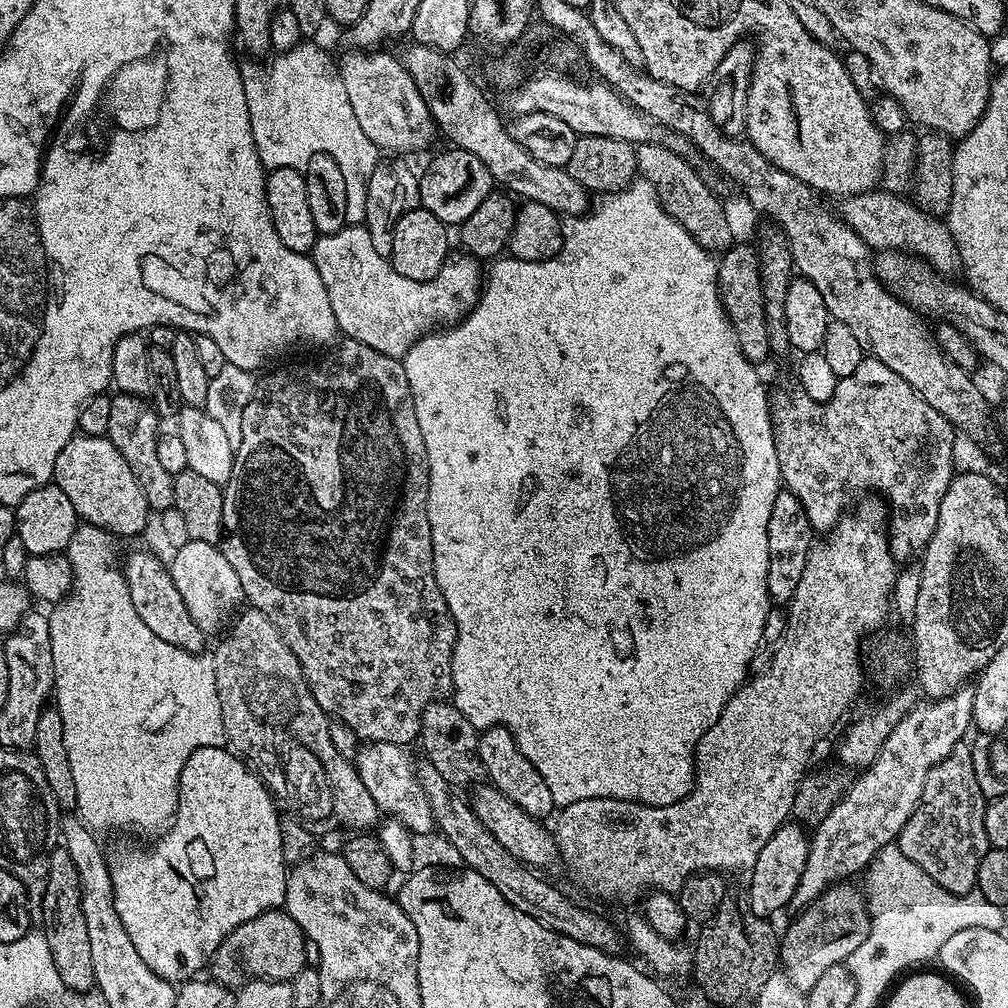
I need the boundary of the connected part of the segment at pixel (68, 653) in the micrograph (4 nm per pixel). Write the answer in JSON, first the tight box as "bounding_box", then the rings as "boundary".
{"bounding_box":[47,522,225,834],"boundary":[[[83,522],[77,523],[68,543],[66,554],[72,567],[72,590],[47,613],[50,650],[54,658],[54,706],[62,714],[62,738],[66,738],[66,758],[70,758],[70,771],[74,778],[75,811],[80,819],[96,834],[112,832],[115,828],[121,828],[124,832],[159,833],[176,815],[176,806],[180,803],[180,775],[186,758],[190,758],[190,754],[199,748],[219,748],[225,743],[222,706],[216,689],[215,672],[188,672],[188,664],[184,661],[187,660],[186,653],[158,638],[158,634],[142,622],[138,610],[134,610],[134,602],[130,602],[130,590],[123,571],[119,567],[112,568],[112,543],[113,537],[104,529]]]}

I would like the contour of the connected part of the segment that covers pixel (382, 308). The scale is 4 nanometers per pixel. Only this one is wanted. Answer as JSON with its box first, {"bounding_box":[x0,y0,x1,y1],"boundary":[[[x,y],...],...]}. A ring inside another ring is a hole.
{"bounding_box":[310,226,482,358],"boundary":[[[345,226],[329,236],[317,235],[310,255],[318,274],[322,274],[322,286],[326,286],[326,295],[330,298],[330,307],[334,309],[337,329],[345,337],[397,358],[405,356],[409,346],[420,339],[425,329],[432,326],[427,324],[444,320],[447,316],[459,317],[460,308],[467,309],[475,304],[482,291],[482,264],[475,256],[453,255],[442,266],[442,270],[438,270],[438,274],[426,282],[402,278],[402,274],[394,270],[391,259],[385,253],[374,250],[374,242],[370,242],[370,234],[363,226]]]}

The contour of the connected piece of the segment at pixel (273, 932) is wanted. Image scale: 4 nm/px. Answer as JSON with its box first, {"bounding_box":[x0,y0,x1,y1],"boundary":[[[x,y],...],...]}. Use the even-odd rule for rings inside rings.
{"bounding_box":[210,908,310,982],"boundary":[[[269,908],[267,912],[258,914],[258,918],[250,918],[250,922],[238,926],[223,940],[211,957],[210,968],[220,972],[219,979],[224,982],[239,978],[240,964],[249,972],[249,977],[257,980],[291,982],[309,963],[308,952],[310,948],[298,922],[290,918],[287,910]]]}

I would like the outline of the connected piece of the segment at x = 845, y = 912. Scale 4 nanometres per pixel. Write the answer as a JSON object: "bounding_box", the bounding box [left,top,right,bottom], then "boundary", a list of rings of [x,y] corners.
{"bounding_box":[779,882,872,994],"boundary":[[[841,882],[827,888],[814,902],[795,913],[796,921],[782,932],[779,941],[779,967],[805,994],[818,982],[818,978],[830,966],[848,961],[850,954],[862,946],[872,933],[872,919],[868,913],[868,901],[861,889],[852,882]]]}

